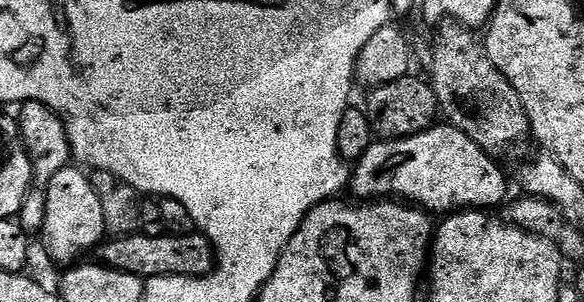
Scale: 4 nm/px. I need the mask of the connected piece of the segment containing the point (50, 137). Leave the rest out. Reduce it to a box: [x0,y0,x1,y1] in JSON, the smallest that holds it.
[17,103,72,233]

